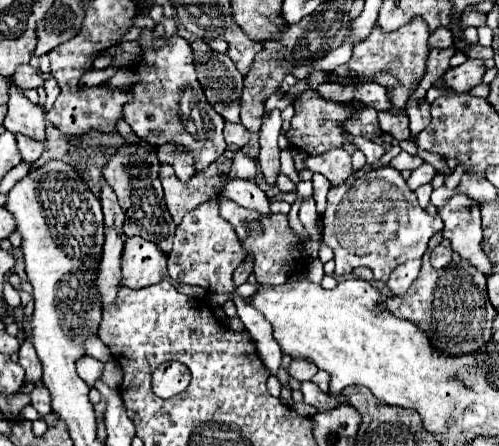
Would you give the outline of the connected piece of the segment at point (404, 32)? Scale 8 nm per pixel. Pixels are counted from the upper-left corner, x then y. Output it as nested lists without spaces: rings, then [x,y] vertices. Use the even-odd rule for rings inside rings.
[[[420,16],[394,32],[382,32],[382,28],[378,28],[376,24],[374,32],[370,32],[370,36],[362,44],[356,44],[354,54],[346,66],[350,68],[350,72],[356,72],[358,76],[364,76],[368,80],[374,80],[376,76],[382,76],[382,74],[392,74],[398,80],[398,86],[388,88],[390,102],[396,108],[404,108],[408,98],[416,92],[422,76],[426,74],[426,62],[430,54],[428,34],[430,32],[426,28],[426,22]]]

